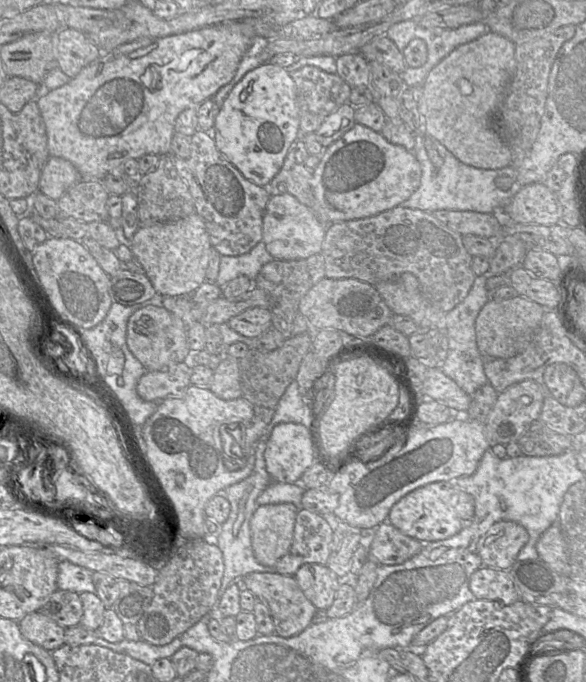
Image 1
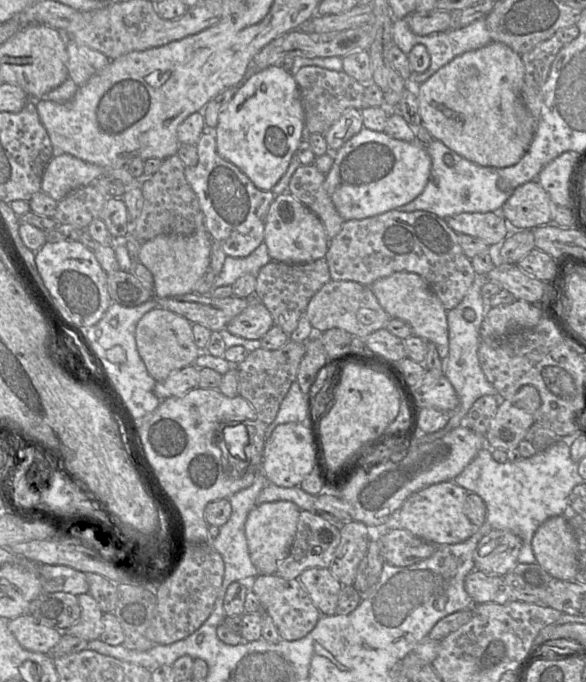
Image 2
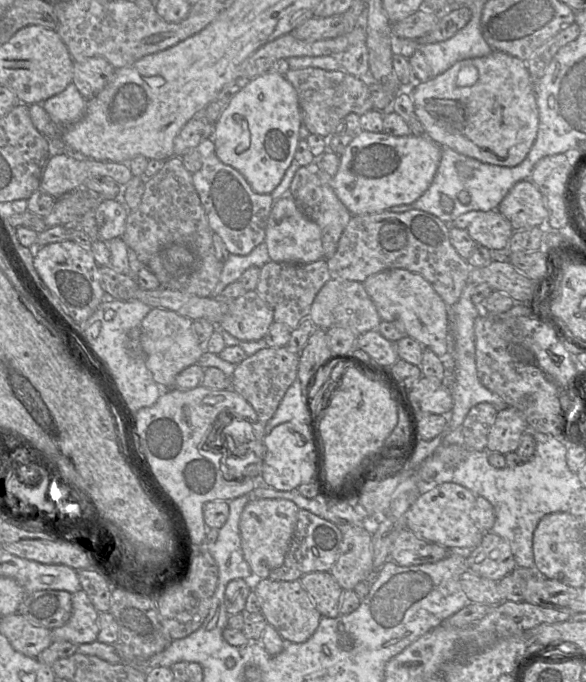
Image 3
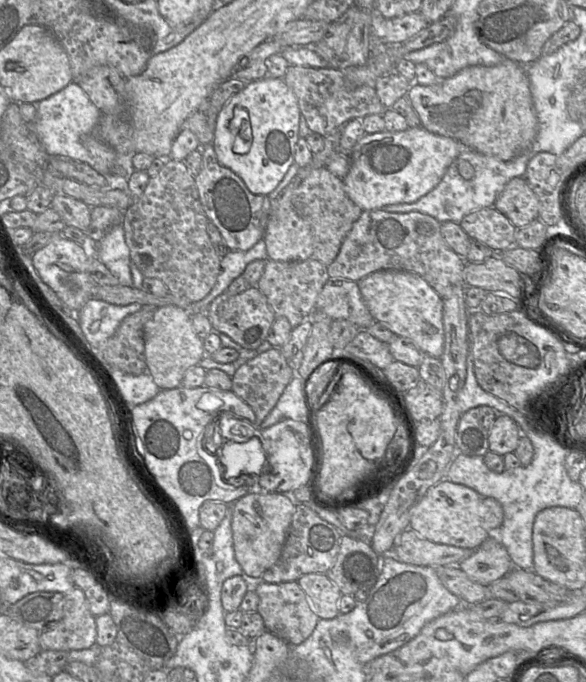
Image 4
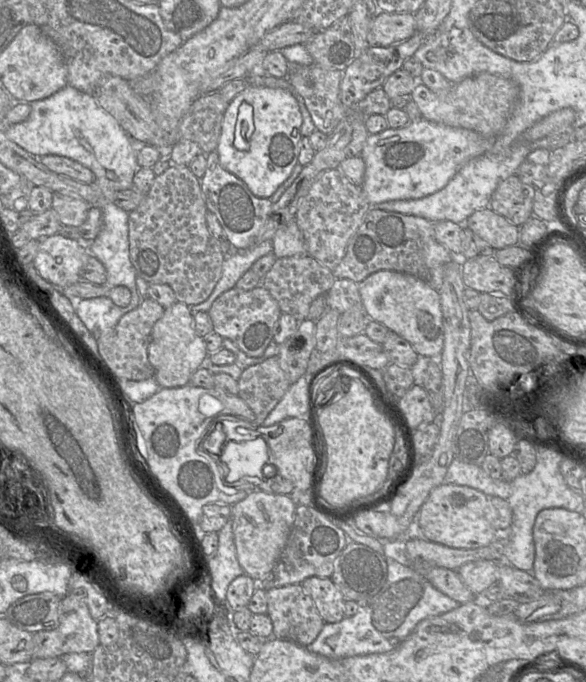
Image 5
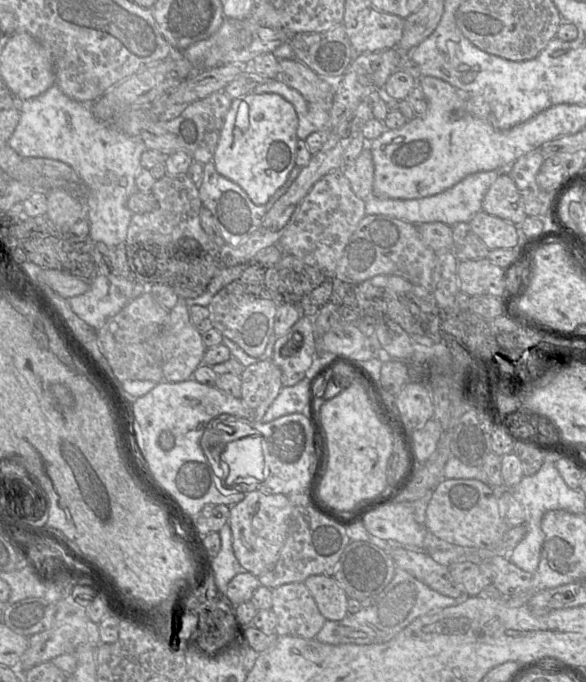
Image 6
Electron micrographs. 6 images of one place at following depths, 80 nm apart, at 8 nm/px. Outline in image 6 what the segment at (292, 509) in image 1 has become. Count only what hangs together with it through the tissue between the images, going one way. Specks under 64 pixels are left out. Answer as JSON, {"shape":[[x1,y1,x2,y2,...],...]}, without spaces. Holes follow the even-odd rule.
{"shape":[[259,490,245,493,244,498,230,506,228,524,232,548,240,565,254,576,272,569,287,538,289,517,293,506,284,494,264,494]]}

